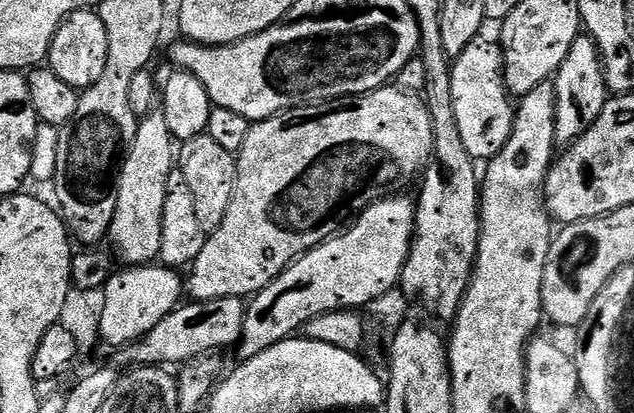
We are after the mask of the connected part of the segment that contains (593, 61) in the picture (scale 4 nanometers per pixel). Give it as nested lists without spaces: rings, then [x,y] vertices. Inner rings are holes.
[[[582,33],[575,39],[571,51],[553,77],[556,91],[556,137],[558,144],[569,145],[589,129],[606,105],[609,92],[605,73],[601,67],[601,56],[592,37]]]

